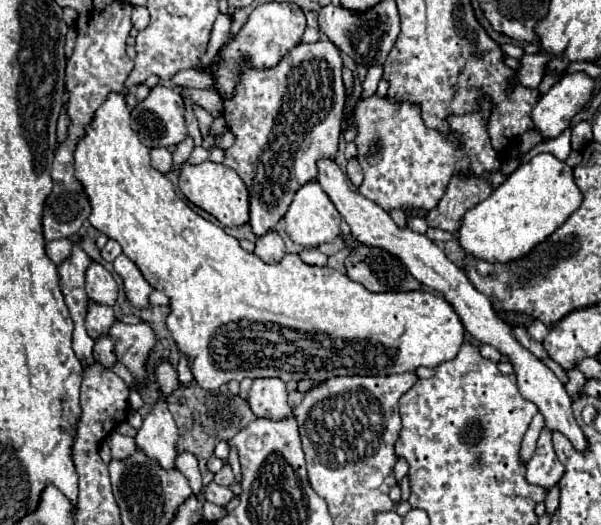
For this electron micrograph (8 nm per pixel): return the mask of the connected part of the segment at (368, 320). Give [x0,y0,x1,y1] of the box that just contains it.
[74,92,464,390]

